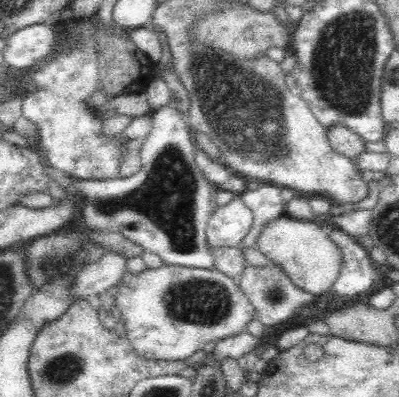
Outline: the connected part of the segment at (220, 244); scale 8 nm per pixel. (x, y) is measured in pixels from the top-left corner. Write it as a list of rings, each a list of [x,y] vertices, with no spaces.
[[[234,193],[226,204],[215,202],[207,224],[207,244],[211,254],[220,248],[236,248],[253,229],[253,212]]]

